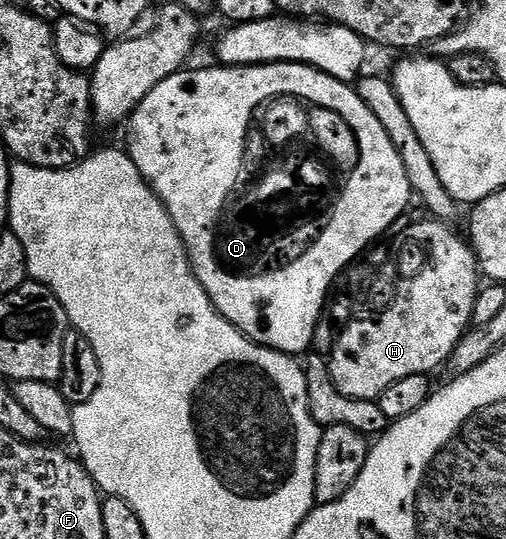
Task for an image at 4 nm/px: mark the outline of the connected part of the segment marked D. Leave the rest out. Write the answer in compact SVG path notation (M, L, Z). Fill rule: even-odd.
M251 64L247 68L214 67L195 68L192 72L180 70L162 80L157 86L153 86L153 90L149 90L149 94L129 117L129 123L126 125L128 128L125 151L133 158L137 170L147 179L147 185L159 195L167 208L167 213L173 218L179 236L183 239L183 246L187 249L187 256L191 259L195 276L201 282L205 294L209 294L216 310L238 332L244 332L253 343L284 352L286 356L299 358L308 351L306 348L315 340L315 327L319 324L319 315L322 312L324 315L325 305L328 303L329 293L335 281L343 275L347 265L359 259L388 231L386 228L406 210L407 203L413 200L409 178L405 178L405 166L401 166L401 158L393 142L389 142L389 134L385 134L381 122L373 118L373 110L369 110L369 106L361 102L356 89L350 83L318 72L308 64ZM267 96L338 96L345 103L337 112L339 122L335 124L335 128L329 126L331 140L318 140L313 154L295 154L299 156L268 154L264 160L239 160L239 152L243 152L243 128L247 128L247 112L251 112L251 108L255 108L259 100L267 100ZM341 116L347 116L347 120L351 120L355 128L345 128Z

